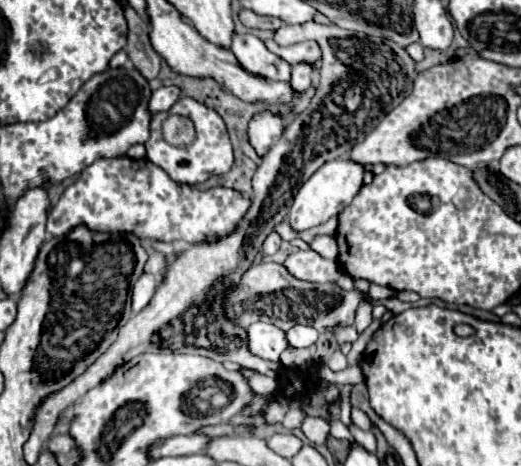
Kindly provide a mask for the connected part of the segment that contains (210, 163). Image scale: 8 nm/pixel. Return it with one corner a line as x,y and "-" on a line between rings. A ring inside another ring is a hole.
179,98
173,104
171,110
157,112
157,114
151,116
151,136
145,142
145,148
147,148
147,158
153,164
161,166
179,184
201,184
207,178
215,176
215,174
229,172
229,168
233,166
233,150
231,150
227,128
223,124
221,116
215,110
207,108
205,104
201,104
201,102
193,100
193,98
-
171,114
181,114
181,116
187,116
187,118
193,120
197,136
195,136
195,140
189,146
177,148
177,146
171,146
171,144
167,144
163,140
163,136
161,136
161,124

